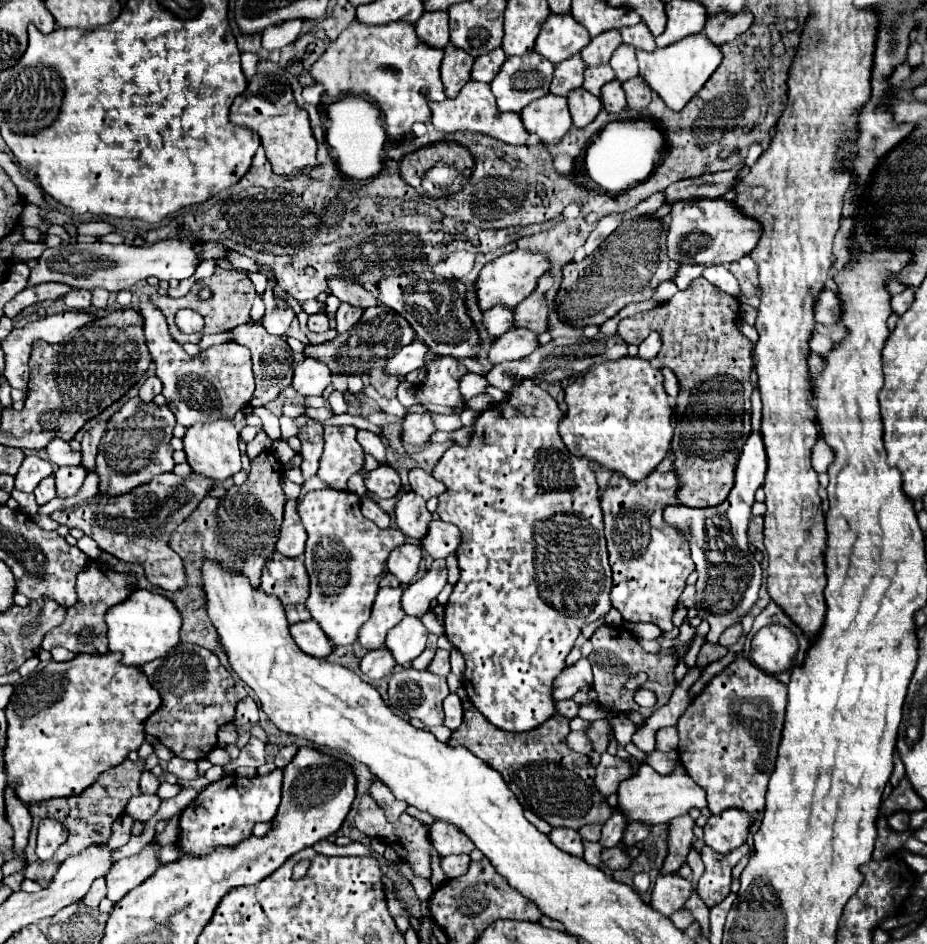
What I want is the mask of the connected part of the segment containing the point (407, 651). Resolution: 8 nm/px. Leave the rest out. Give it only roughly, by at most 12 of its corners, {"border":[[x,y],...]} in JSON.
{"border":[[405,616],[385,646],[403,666],[425,650],[429,632]]}

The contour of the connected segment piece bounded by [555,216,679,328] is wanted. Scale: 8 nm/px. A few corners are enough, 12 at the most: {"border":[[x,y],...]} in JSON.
{"border":[[633,216],[563,266],[557,314],[601,326],[679,264],[665,226]]}

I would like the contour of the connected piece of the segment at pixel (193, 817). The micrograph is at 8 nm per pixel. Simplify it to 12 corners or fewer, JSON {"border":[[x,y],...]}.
{"border":[[281,770],[229,774],[181,812],[179,846],[207,854],[269,822]]}

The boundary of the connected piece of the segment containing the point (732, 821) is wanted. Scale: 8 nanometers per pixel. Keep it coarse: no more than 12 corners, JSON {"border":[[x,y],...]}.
{"border":[[735,808],[711,816],[705,844],[729,854],[747,840],[753,818]]}

